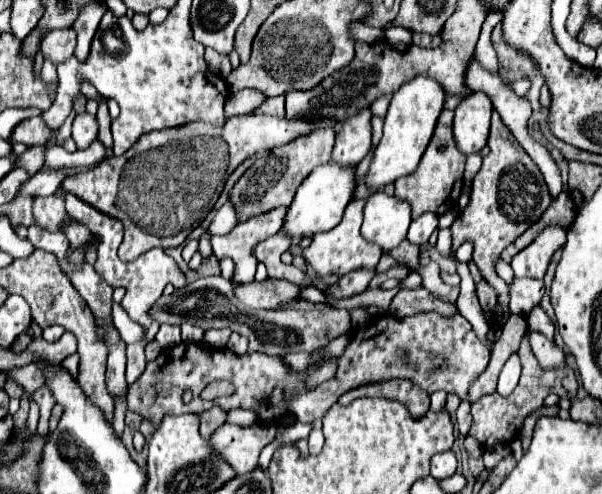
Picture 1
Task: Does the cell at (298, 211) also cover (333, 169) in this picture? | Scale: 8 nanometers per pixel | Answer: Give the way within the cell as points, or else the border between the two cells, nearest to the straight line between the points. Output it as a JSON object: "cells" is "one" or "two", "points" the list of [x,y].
{"cells":"one","points":[[311,190]]}

